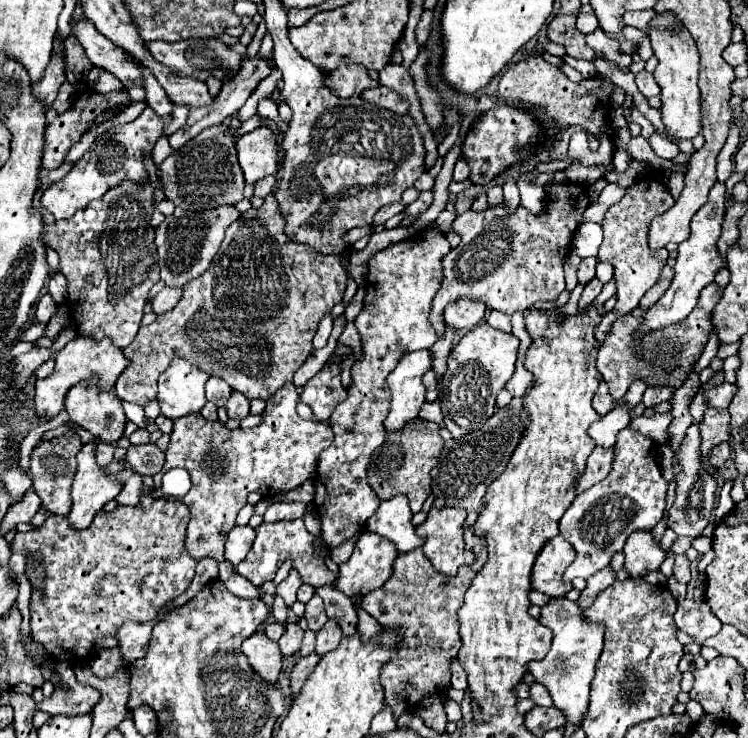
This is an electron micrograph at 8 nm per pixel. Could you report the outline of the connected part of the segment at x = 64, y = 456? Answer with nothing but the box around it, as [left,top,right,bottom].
[29,434,81,516]

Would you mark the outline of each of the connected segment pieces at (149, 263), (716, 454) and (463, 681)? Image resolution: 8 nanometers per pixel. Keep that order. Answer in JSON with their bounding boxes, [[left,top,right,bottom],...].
[[45,184,159,348],[711,442,731,468],[449,658,467,690]]

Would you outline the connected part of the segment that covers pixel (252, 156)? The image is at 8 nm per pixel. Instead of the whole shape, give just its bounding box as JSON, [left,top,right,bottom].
[235,128,277,184]

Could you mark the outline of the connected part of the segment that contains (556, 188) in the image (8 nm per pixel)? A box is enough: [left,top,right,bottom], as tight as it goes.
[429,182,591,340]

